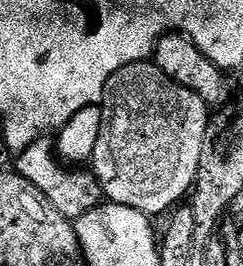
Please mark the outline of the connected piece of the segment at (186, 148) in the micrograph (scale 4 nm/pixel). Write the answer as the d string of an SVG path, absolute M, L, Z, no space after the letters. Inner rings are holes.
M153 60L133 61L115 73L104 97L103 126L100 127L100 137L92 158L92 172L98 179L103 196L111 204L132 207L149 217L173 210L182 201L180 199L193 190L198 178L200 155L204 151L212 120L210 113L196 91L180 87L180 83L164 75Z

